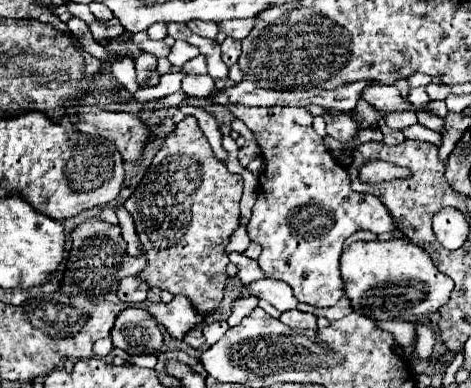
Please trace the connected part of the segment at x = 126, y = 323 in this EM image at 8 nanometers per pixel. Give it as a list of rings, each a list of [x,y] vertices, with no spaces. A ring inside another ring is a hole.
[[[127,307],[111,329],[113,345],[123,351],[159,351],[165,343],[157,319],[139,307]]]

